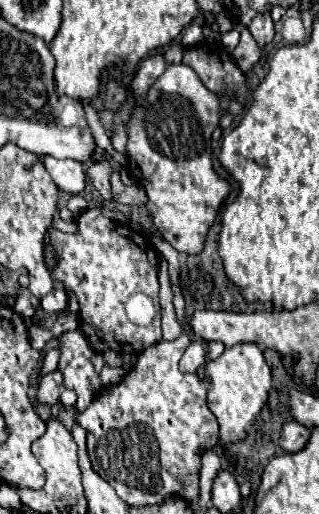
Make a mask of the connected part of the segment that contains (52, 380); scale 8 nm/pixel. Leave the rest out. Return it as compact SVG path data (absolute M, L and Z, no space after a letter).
M53 372L53 374L47 374L45 378L41 378L39 382L39 392L37 392L37 402L39 404L47 404L47 406L53 406L59 402L59 396L61 392L65 390L63 386L63 376L61 372Z

